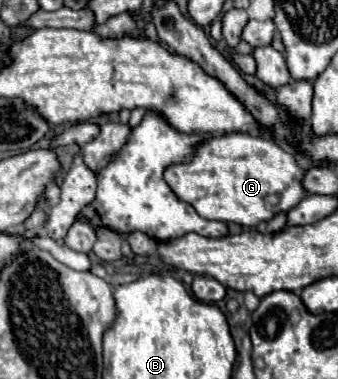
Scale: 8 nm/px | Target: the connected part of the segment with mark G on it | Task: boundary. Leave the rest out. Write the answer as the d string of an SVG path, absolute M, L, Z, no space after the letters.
M229 133L215 135L197 145L195 157L183 165L171 165L165 171L165 181L175 191L175 195L195 207L195 211L205 219L217 219L227 223L237 223L241 227L257 227L261 221L271 221L277 213L289 211L307 195L303 189L305 169L299 167L295 153L277 145L273 139L255 133Z

